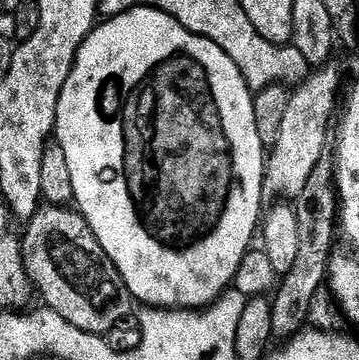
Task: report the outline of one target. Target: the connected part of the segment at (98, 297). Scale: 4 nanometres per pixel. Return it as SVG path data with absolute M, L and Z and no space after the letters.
M42 205L32 218L28 219L26 230L23 230L20 257L25 258L25 270L33 281L35 289L48 309L59 312L63 320L75 324L75 328L83 328L83 332L109 336L109 333L132 312L135 299L129 293L125 282L119 276L115 264L103 252L95 232L87 224L87 220L76 209Z

